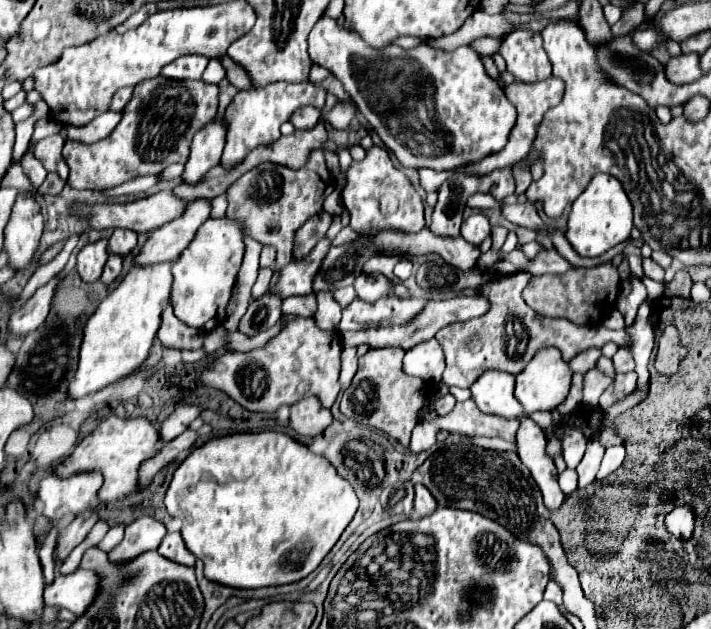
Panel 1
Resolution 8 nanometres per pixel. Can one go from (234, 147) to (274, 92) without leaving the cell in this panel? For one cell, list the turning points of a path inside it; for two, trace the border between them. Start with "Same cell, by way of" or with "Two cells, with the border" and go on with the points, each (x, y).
Same cell, by way of (238, 139), (254, 131)

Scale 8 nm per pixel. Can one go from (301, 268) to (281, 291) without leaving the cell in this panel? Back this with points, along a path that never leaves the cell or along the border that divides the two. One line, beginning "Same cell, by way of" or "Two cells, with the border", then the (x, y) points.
Same cell, by way of (284, 283)

